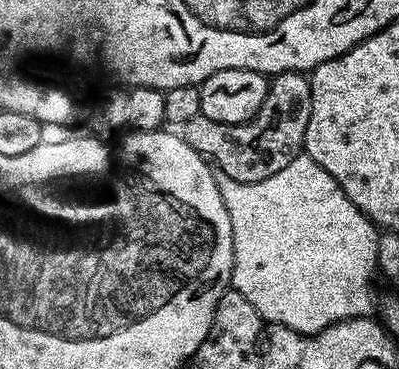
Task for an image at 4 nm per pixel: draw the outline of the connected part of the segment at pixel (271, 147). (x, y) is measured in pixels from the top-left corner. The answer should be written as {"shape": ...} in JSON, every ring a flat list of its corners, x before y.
{"shape":[[288,70,270,81,267,96,251,120,243,124,223,124,200,114,187,120,179,133,187,144,191,144,191,148,212,160,224,177,236,182,258,182,287,168,287,164,302,153,307,120,311,120,309,78,304,73]]}

